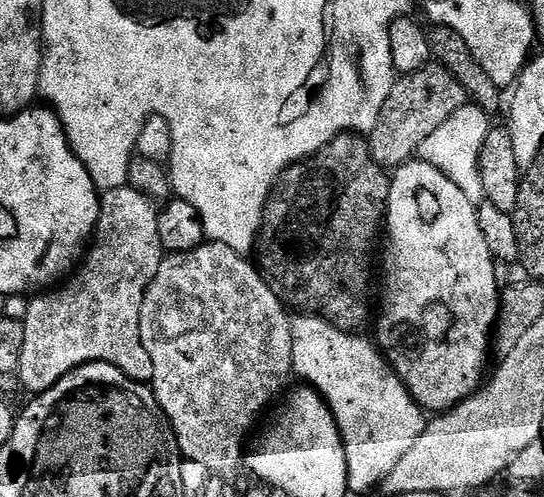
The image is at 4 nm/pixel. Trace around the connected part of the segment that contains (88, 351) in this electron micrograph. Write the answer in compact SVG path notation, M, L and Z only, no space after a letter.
M129 186L102 192L100 199L100 218L94 227L92 243L80 267L61 286L35 295L38 297L26 308L24 350L20 354L18 378L21 387L27 388L30 394L46 392L72 370L96 362L114 364L128 378L139 382L150 382L154 379L154 367L140 338L140 310L146 288L152 278L156 278L164 259L158 229L159 209L155 201L149 200L147 196Z

